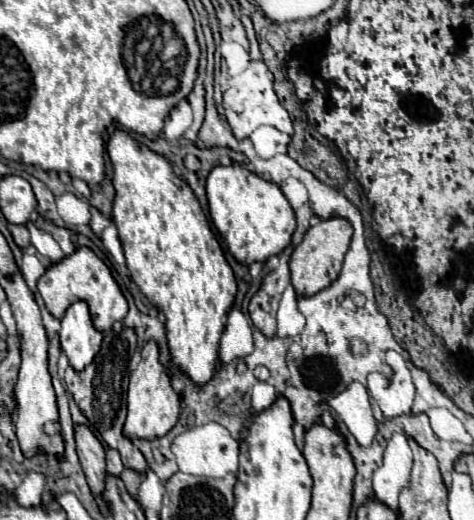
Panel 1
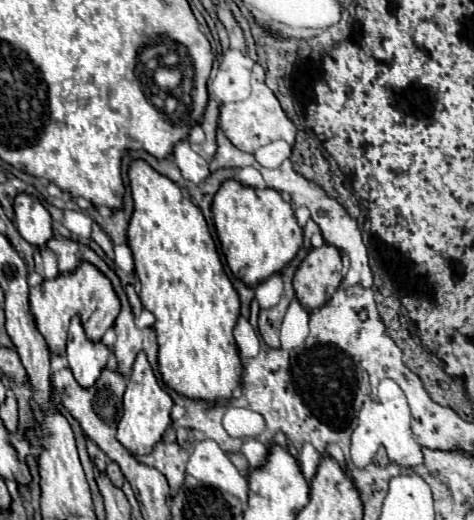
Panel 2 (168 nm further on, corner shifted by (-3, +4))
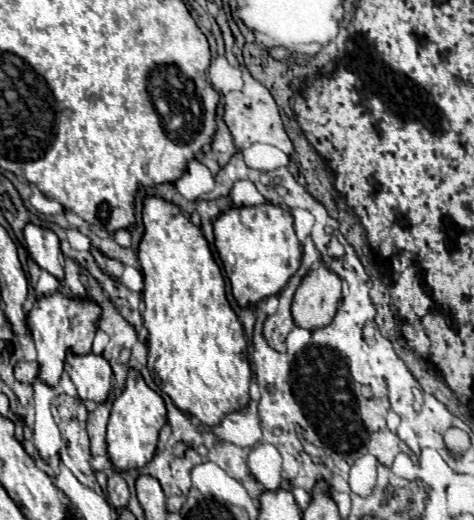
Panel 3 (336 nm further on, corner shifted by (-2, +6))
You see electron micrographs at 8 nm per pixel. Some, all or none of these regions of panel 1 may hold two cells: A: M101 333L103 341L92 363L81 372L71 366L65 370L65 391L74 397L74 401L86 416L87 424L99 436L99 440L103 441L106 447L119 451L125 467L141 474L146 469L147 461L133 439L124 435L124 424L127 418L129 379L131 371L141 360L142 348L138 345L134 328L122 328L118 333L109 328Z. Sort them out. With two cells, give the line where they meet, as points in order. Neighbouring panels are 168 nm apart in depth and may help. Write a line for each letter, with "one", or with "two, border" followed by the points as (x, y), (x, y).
A: one

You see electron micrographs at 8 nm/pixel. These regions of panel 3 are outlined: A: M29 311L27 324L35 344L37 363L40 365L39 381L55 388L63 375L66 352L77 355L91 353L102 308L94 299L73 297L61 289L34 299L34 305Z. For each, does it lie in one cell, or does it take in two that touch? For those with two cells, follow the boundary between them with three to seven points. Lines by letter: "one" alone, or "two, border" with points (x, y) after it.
A: one

